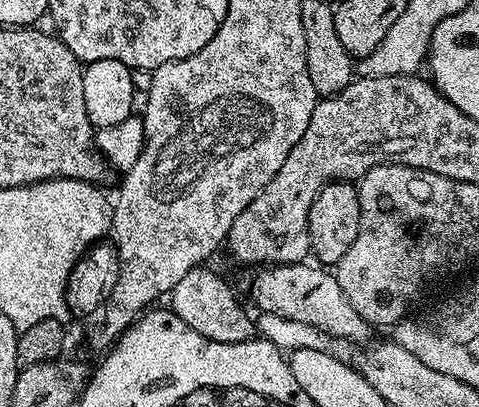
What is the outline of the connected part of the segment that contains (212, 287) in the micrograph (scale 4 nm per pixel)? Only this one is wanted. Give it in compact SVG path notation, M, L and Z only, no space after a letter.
M201 266L190 270L190 274L186 274L186 278L178 282L178 286L174 286L174 290L170 293L171 312L182 318L182 322L186 322L190 330L198 330L198 334L202 334L202 338L207 340L233 344L253 339L253 317L252 320L248 317L248 312L240 305L235 290L214 269L208 267L212 266Z

